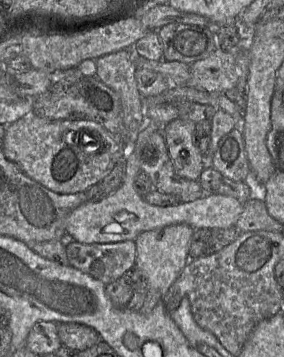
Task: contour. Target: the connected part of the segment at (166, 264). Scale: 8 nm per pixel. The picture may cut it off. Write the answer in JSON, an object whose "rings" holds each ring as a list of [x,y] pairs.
{"rings":[[[187,224],[170,225],[140,233],[134,240],[136,264],[147,279],[148,289],[158,291],[162,296],[181,274],[190,260],[189,242],[194,229]]]}

